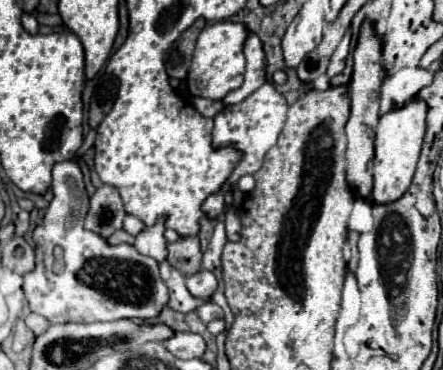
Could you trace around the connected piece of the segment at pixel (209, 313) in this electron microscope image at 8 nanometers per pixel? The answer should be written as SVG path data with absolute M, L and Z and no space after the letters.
M212 301L202 303L196 313L198 313L198 317L200 317L204 323L208 323L208 321L212 321L212 319L218 319L218 317L224 317L222 309L220 309L216 303L212 303Z

